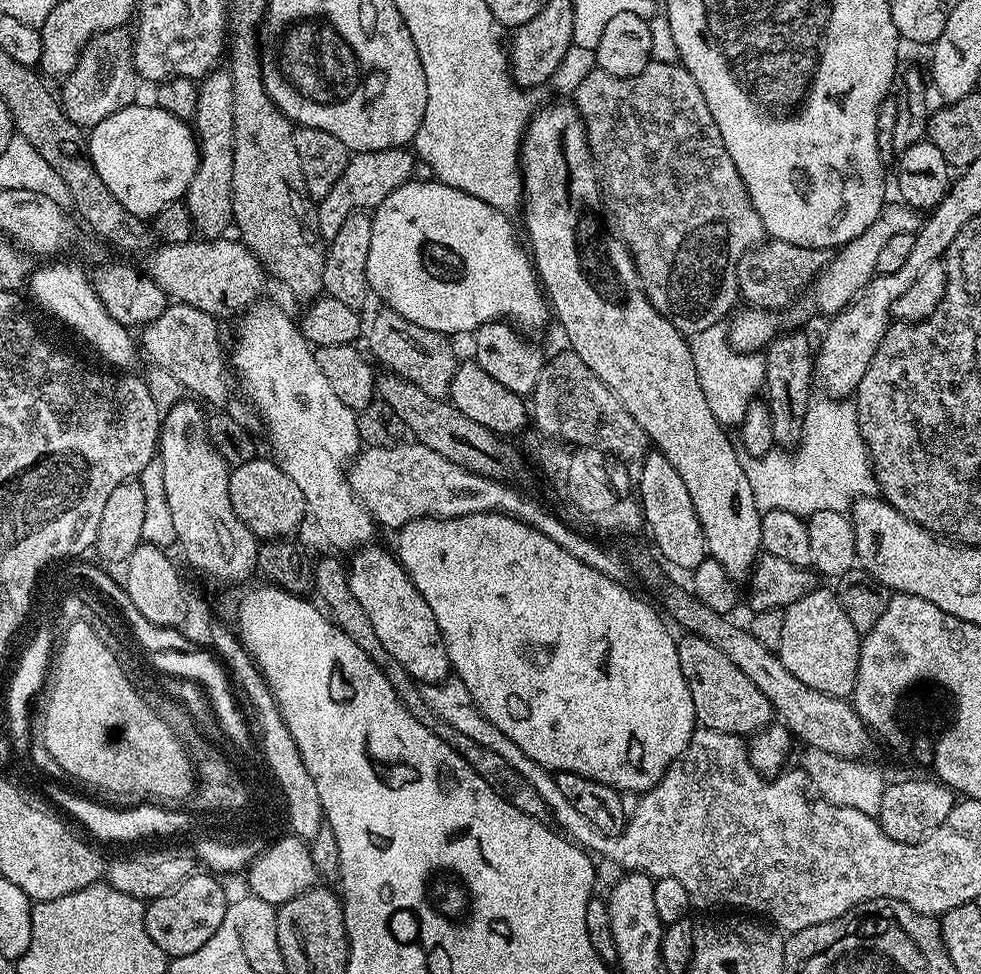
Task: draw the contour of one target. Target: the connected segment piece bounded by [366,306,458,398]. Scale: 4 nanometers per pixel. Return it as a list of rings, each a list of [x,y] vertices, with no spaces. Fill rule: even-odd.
[[[381,307],[381,312],[372,320],[372,325],[367,325],[368,348],[371,359],[377,365],[383,367],[396,376],[406,378],[414,382],[422,390],[426,390],[428,396],[444,398],[448,395],[448,387],[456,373],[458,355],[452,349],[452,344],[447,335],[434,330],[426,330],[398,314],[390,307]]]

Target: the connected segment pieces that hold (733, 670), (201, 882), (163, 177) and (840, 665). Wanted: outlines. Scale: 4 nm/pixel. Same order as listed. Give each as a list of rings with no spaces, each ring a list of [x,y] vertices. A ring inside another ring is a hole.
[[[684,634],[677,639],[676,649],[678,666],[682,666],[686,686],[690,686],[690,698],[694,698],[694,714],[699,727],[748,738],[773,723],[774,713],[766,694],[762,694],[762,690],[758,690],[758,686],[754,686],[754,682],[750,682],[750,678],[746,678],[746,674],[742,674],[742,670],[738,670],[738,666],[734,666],[734,662],[730,662],[722,650],[718,650],[718,646],[706,642],[701,636]]]
[[[193,871],[174,890],[162,894],[156,900],[147,901],[144,909],[146,930],[169,958],[194,954],[198,946],[206,946],[206,942],[214,938],[214,930],[222,926],[222,918],[226,918],[230,896],[224,893],[215,875],[204,872]]]
[[[137,102],[110,114],[110,118],[102,118],[86,136],[88,159],[98,178],[106,182],[106,190],[130,214],[141,218],[154,217],[162,206],[183,200],[200,161],[200,146],[193,125],[148,104]]]
[[[818,586],[806,594],[806,598],[798,598],[798,602],[783,609],[783,614],[782,642],[778,649],[782,666],[786,666],[798,682],[806,682],[813,690],[841,698],[851,697],[856,688],[862,633],[854,630],[854,622],[846,618],[846,610],[842,610],[835,591]]]

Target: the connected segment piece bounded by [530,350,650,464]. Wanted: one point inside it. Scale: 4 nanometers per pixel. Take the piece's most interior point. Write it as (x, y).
(570, 404)

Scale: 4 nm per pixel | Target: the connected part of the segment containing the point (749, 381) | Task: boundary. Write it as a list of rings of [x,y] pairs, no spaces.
[[[724,322],[698,330],[690,337],[688,345],[694,358],[694,370],[698,370],[698,382],[702,382],[702,394],[706,394],[706,402],[710,405],[710,414],[714,414],[725,429],[735,429],[765,387],[765,357],[760,352],[739,352],[728,340],[728,324]]]

